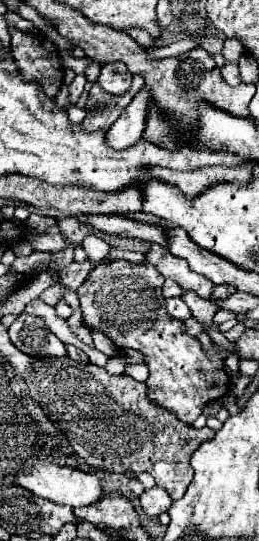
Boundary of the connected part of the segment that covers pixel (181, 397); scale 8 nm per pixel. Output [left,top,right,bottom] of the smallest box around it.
[76,260,230,424]

